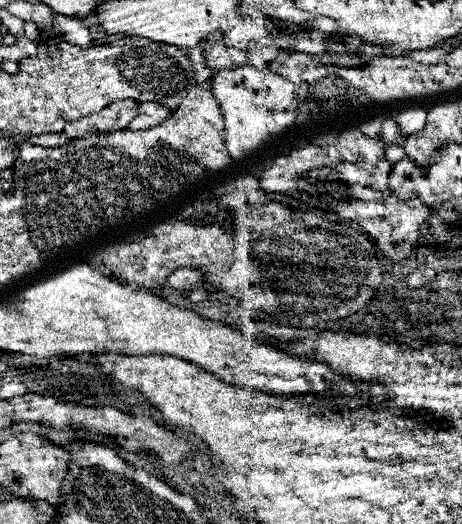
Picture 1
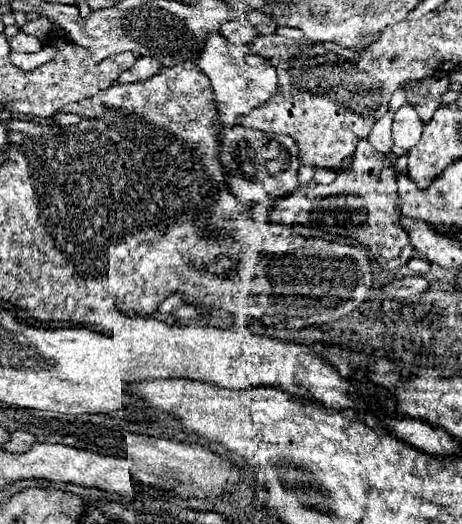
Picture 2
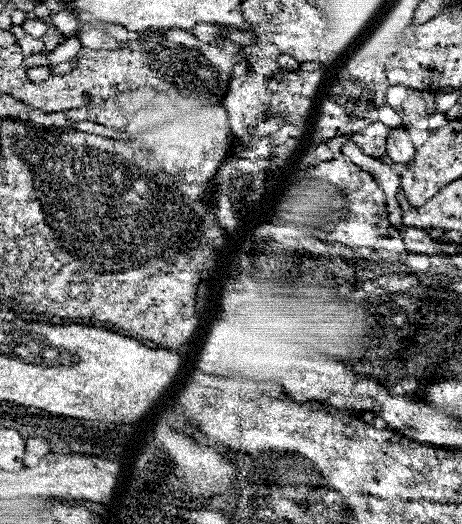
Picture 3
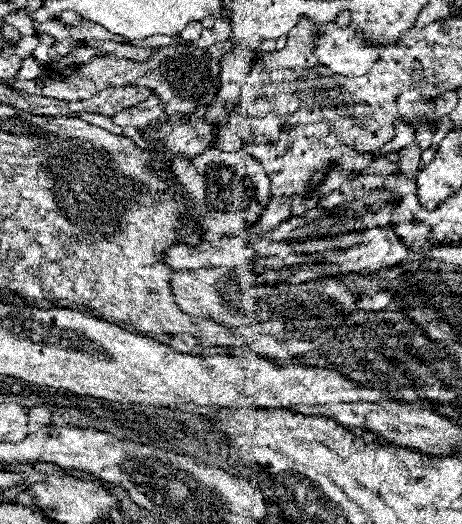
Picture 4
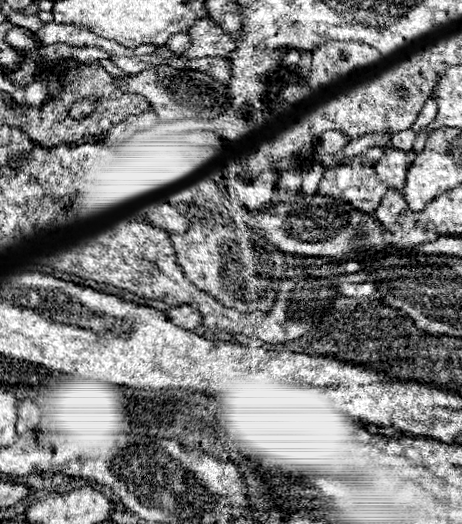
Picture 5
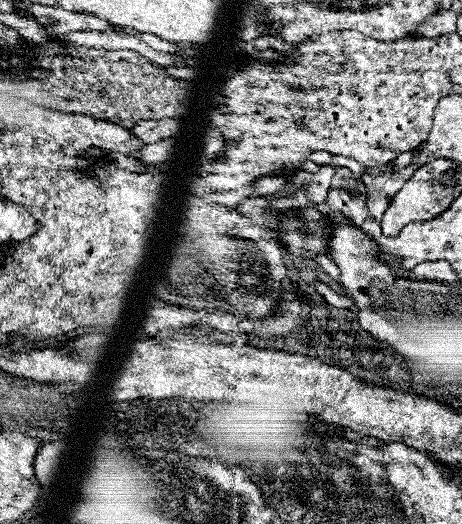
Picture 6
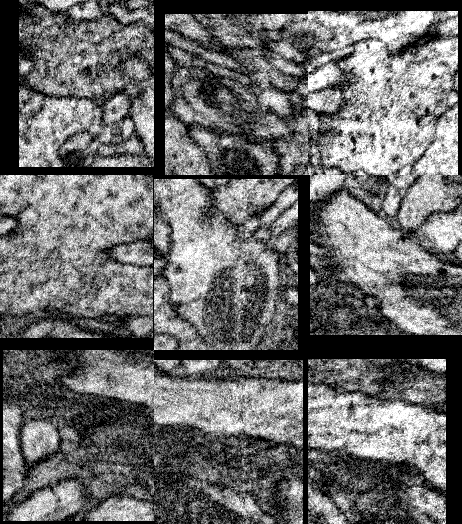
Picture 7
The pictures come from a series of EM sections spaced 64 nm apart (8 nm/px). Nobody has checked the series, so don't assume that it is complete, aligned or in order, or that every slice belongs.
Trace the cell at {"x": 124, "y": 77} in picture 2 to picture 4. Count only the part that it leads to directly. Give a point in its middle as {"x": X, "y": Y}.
{"x": 151, "y": 111}

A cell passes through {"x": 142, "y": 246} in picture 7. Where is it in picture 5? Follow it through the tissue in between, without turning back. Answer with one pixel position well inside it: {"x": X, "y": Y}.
{"x": 170, "y": 218}

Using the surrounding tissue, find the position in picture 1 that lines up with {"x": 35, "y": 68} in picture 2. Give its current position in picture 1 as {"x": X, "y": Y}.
{"x": 35, "y": 80}

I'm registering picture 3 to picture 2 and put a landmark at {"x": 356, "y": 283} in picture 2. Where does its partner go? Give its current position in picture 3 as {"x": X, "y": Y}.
{"x": 347, "y": 278}

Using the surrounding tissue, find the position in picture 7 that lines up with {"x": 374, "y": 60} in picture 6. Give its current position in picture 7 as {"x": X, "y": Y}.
{"x": 388, "y": 65}

